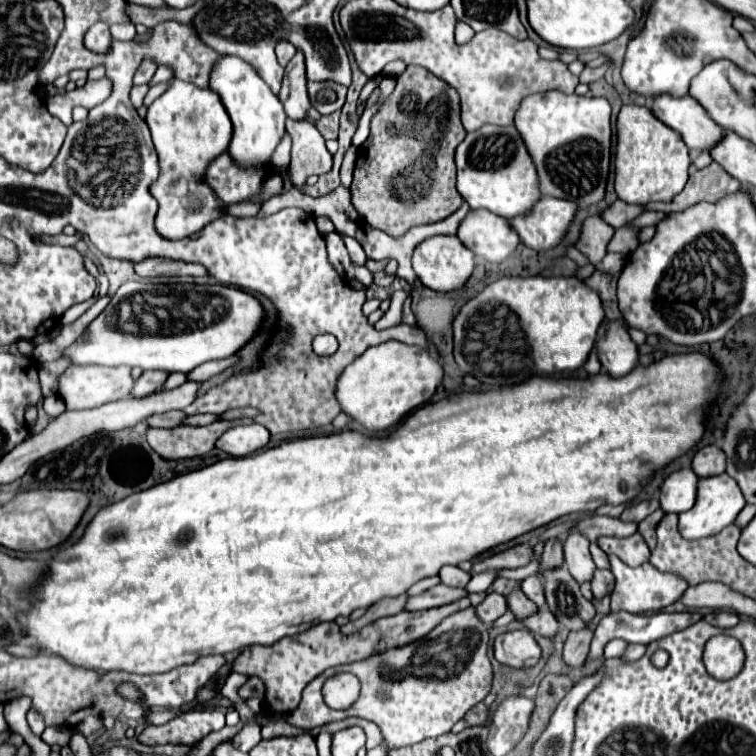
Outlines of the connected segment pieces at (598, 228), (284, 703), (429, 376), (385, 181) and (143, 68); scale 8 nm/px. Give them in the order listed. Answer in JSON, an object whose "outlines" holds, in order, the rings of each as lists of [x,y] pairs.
{"outlines":[[[[591,215],[583,221],[581,237],[575,243],[575,247],[581,253],[585,253],[593,265],[597,265],[607,253],[605,249],[607,249],[607,243],[611,241],[613,233],[615,233],[615,229],[611,225],[607,225],[601,217]]],[[[463,597],[455,603],[435,607],[435,609],[401,611],[397,615],[373,621],[353,635],[343,635],[339,631],[337,623],[317,623],[303,633],[297,633],[293,637],[283,637],[281,641],[277,641],[277,645],[269,645],[269,647],[251,645],[249,649],[243,649],[231,667],[233,669],[253,669],[253,675],[257,675],[265,683],[265,687],[267,687],[265,701],[263,701],[265,715],[287,713],[287,711],[297,709],[299,701],[301,701],[301,691],[305,689],[305,685],[309,681],[313,681],[317,675],[321,675],[327,667],[361,661],[361,659],[371,657],[373,653],[385,653],[389,649],[415,643],[417,639],[421,639],[429,631],[433,631],[445,617],[449,617],[457,611],[463,611],[467,607],[471,607],[471,603],[467,597]]],[[[387,341],[369,347],[341,373],[337,381],[337,399],[349,417],[359,421],[367,433],[375,433],[397,425],[409,411],[425,405],[441,379],[443,367],[427,349],[401,341]]],[[[407,67],[399,77],[393,93],[381,103],[379,111],[371,119],[371,133],[359,147],[359,157],[353,171],[353,205],[369,221],[369,225],[401,237],[415,225],[437,223],[447,219],[455,209],[463,205],[461,195],[455,189],[455,147],[463,141],[465,129],[459,119],[459,97],[453,87],[437,79],[423,67]]],[[[151,59],[141,61],[141,65],[139,65],[139,69],[137,69],[135,77],[133,77],[133,83],[135,85],[149,85],[153,75],[155,75],[155,71],[157,71],[157,63],[155,61],[151,61]]]]}

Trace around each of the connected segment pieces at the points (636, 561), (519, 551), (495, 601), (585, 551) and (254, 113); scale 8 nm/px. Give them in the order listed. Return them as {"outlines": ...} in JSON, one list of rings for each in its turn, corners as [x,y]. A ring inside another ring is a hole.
{"outlines":[[[[633,533],[631,537],[623,537],[623,539],[617,539],[617,537],[599,537],[597,543],[599,543],[599,547],[607,555],[617,553],[631,567],[647,563],[649,557],[651,557],[651,551],[649,551],[645,539],[641,537],[641,533]]],[[[523,543],[523,545],[515,545],[513,549],[507,549],[503,553],[491,555],[487,559],[479,559],[473,563],[473,573],[481,573],[481,571],[501,571],[501,569],[517,569],[517,567],[525,567],[535,559],[535,551],[533,545]]],[[[489,593],[487,599],[477,607],[477,615],[487,625],[493,625],[495,619],[499,619],[505,611],[507,611],[507,599],[499,593]]],[[[573,531],[569,535],[569,539],[565,541],[563,549],[565,549],[565,567],[571,573],[571,577],[579,585],[591,581],[597,567],[589,553],[589,541],[585,537],[581,537],[577,531]]],[[[221,57],[211,73],[211,89],[221,97],[231,121],[233,121],[233,139],[227,149],[231,159],[241,169],[261,169],[271,163],[271,155],[277,149],[281,137],[285,131],[285,109],[271,93],[271,89],[257,77],[251,65],[245,65],[245,61],[237,57]]]]}

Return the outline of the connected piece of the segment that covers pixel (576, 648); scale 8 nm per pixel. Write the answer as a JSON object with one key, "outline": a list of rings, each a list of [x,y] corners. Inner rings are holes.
{"outline":[[[589,625],[583,631],[569,633],[565,645],[563,645],[563,661],[569,667],[579,667],[585,663],[585,657],[589,653],[589,641],[593,637],[593,627]]]}

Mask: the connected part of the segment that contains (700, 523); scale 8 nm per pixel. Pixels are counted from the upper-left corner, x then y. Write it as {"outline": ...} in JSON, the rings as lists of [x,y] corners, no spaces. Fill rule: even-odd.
{"outline":[[[715,475],[715,477],[703,477],[697,483],[697,501],[693,509],[679,515],[679,531],[685,539],[703,539],[709,535],[719,533],[723,527],[731,525],[739,511],[747,505],[739,485],[727,475]]]}

